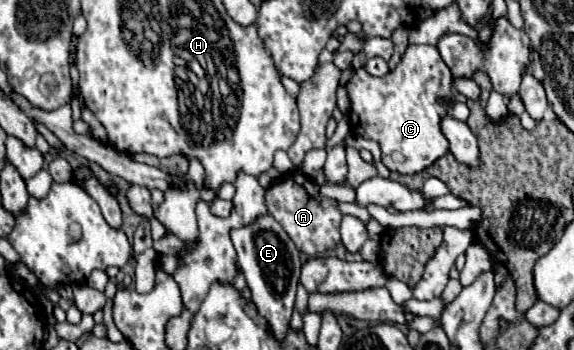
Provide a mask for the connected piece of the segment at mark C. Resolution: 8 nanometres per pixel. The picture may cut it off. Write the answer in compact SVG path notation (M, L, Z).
M409 44L397 67L383 77L357 69L347 83L351 99L351 129L355 135L373 139L381 145L381 161L399 173L421 173L449 151L439 121L447 113L441 99L453 97L451 73L433 45Z

